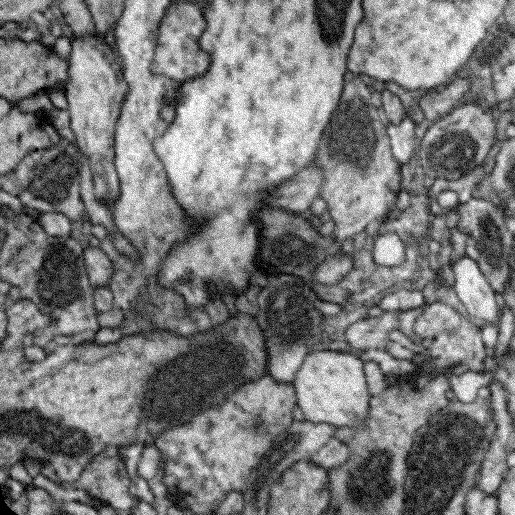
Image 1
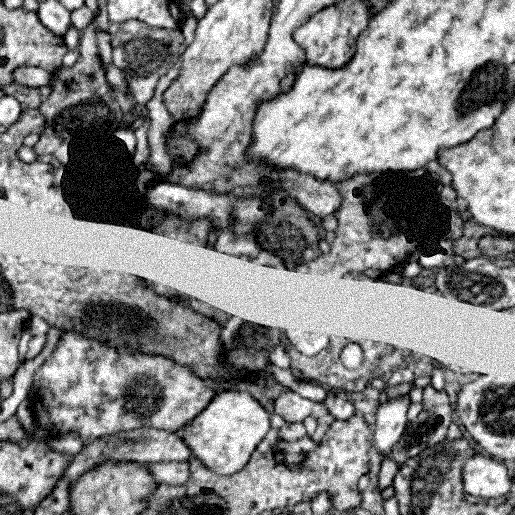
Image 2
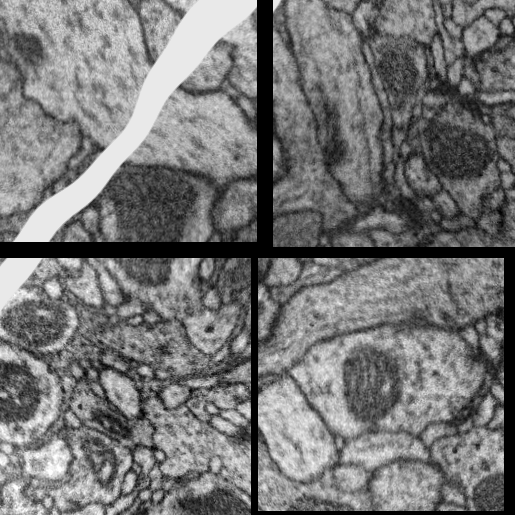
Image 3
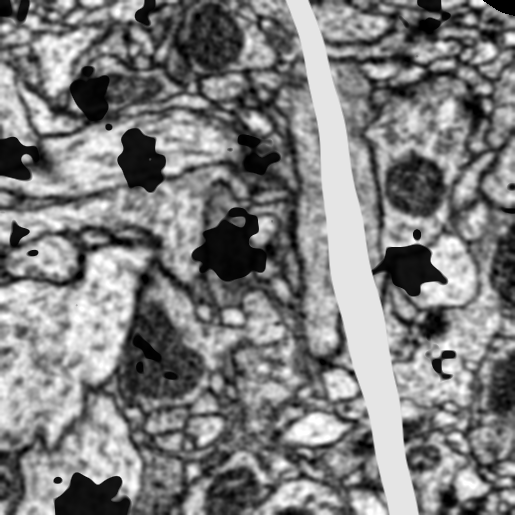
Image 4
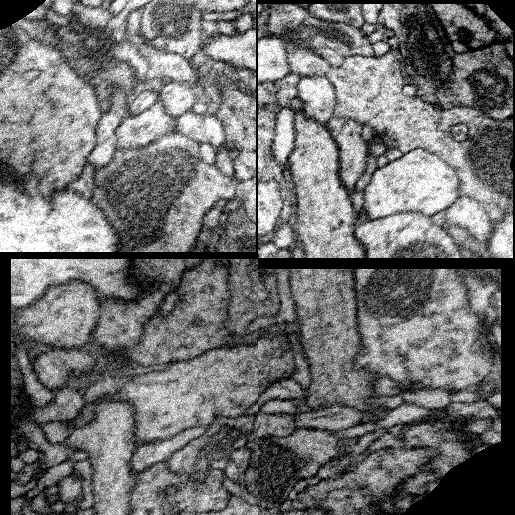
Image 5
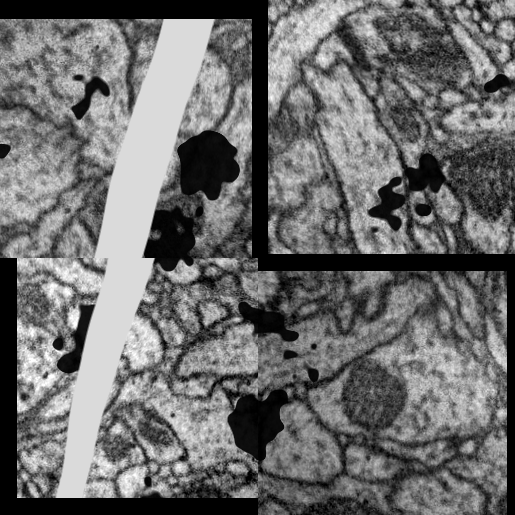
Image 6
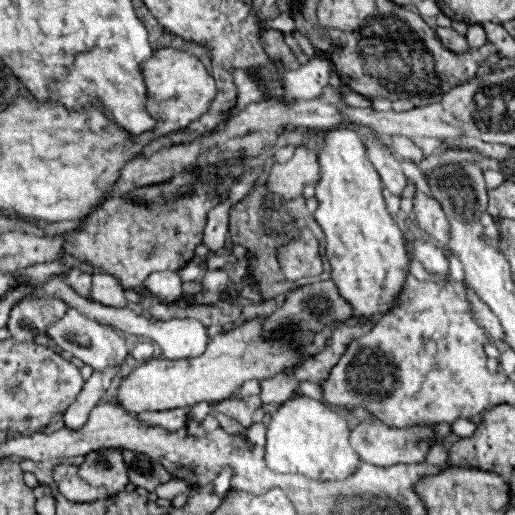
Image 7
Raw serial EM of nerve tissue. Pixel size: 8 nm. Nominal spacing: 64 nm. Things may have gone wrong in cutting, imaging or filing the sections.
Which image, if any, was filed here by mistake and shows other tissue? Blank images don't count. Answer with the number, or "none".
none

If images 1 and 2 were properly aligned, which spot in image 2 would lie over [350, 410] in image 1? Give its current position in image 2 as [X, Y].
[228, 452]

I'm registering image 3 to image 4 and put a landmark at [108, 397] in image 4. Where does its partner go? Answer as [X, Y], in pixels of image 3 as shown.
[84, 146]

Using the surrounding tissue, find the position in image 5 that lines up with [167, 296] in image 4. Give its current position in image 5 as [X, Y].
[169, 234]

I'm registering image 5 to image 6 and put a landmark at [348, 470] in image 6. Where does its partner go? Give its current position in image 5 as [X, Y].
[466, 202]

